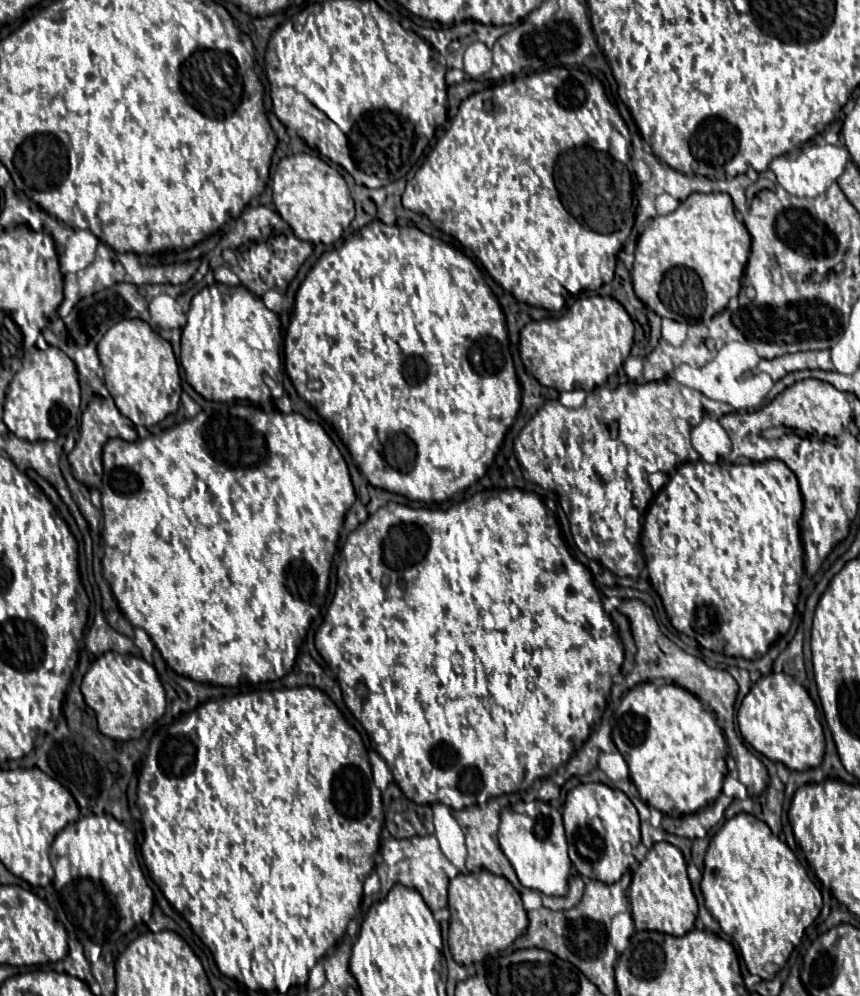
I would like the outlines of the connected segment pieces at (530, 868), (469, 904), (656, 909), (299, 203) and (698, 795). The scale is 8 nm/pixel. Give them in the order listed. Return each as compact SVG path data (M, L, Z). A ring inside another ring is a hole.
M542 800L516 802L506 806L500 812L498 842L504 856L516 870L516 876L522 886L538 890L546 896L566 896L572 862L568 858L562 814L556 808Z
M486 870L460 874L450 880L448 908L452 914L448 932L450 952L462 966L483 961L506 950L528 928L528 916L522 906L520 894L504 876L496 876Z
M668 842L654 844L646 860L638 864L632 874L628 898L632 904L632 918L636 930L656 930L670 936L684 936L694 928L698 904L686 874L686 860L682 852Z
M292 154L280 160L272 178L272 200L278 214L290 224L300 240L312 244L334 244L354 220L354 202L338 170L308 154Z
M644 682L628 690L622 698L622 704L614 712L612 722L612 740L620 754L624 756L632 782L638 788L640 798L660 810L666 816L684 816L692 814L712 800L716 800L722 792L722 782L726 776L726 740L724 734L718 726L716 714L704 706L696 696L692 696L688 690L676 686L676 684L664 684L664 686L654 686L652 682Z

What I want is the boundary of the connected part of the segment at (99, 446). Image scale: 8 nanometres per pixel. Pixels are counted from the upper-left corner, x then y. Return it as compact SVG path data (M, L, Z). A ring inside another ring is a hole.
M94 396L94 400L88 404L88 408L84 410L84 414L81 416L80 423L80 438L76 442L76 448L68 454L68 460L70 460L70 466L72 468L72 474L78 482L90 488L101 489L102 487L102 450L106 440L108 438L122 438L126 441L135 441L138 439L137 431L134 424L122 416L114 404L114 400L108 396Z

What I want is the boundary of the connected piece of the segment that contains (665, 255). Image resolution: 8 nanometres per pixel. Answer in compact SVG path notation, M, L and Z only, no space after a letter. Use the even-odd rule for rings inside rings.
M692 194L684 202L680 202L674 212L652 218L642 232L632 268L634 292L650 310L654 310L662 318L688 324L692 324L694 320L708 322L714 314L728 306L730 298L738 296L740 278L750 254L750 244L752 238L744 224L738 220L736 208L728 194Z

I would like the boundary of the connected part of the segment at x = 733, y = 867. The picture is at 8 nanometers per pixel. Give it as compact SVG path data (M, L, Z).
M744 812L726 820L712 836L700 886L706 910L736 942L748 972L764 980L772 978L764 970L764 964L774 962L782 968L800 944L804 930L812 926L822 910L822 894L794 852L762 820Z

